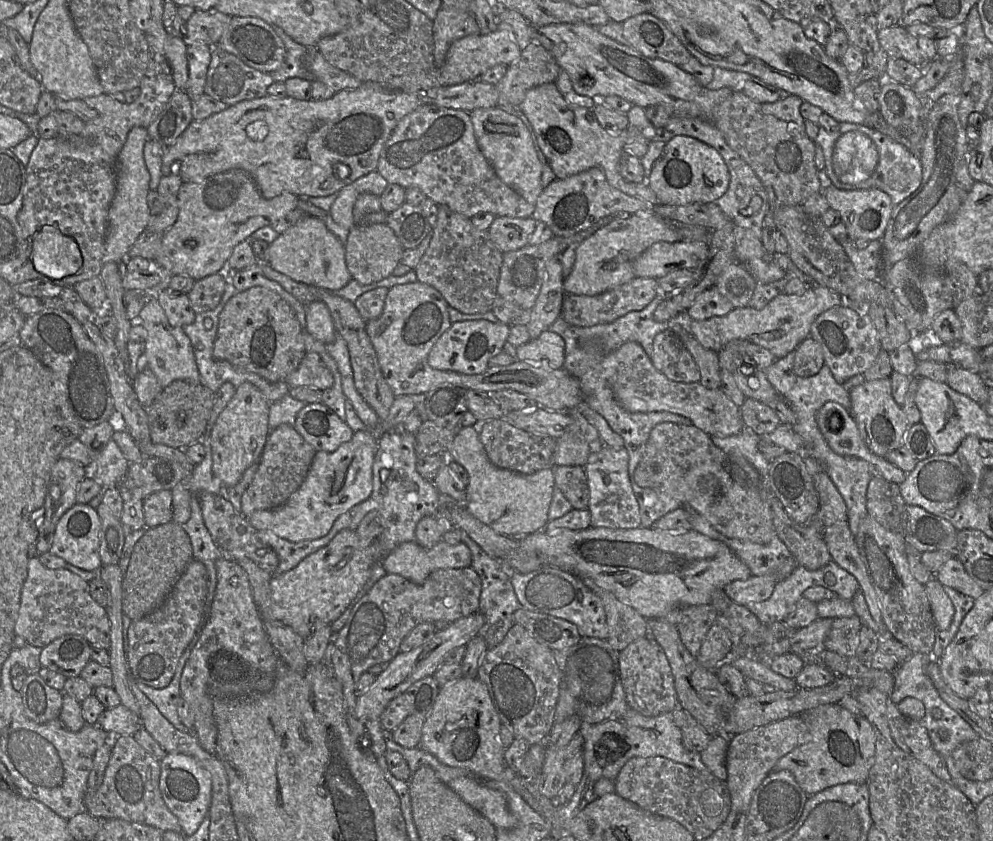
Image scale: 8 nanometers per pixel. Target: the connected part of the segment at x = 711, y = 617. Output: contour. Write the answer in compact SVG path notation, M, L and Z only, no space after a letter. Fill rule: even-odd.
M711 603L682 608L676 627L681 641L693 656L698 656L701 644L717 616L718 612Z

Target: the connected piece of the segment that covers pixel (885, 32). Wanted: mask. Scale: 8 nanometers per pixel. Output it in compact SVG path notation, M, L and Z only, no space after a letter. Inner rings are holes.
M901 25L879 29L877 37L880 46L888 57L904 59L916 66L924 65L931 61L920 50L917 38Z

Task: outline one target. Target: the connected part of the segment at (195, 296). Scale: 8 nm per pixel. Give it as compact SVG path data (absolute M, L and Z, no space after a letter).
M219 273L195 280L187 294L196 313L215 309L221 302L227 286L226 279Z

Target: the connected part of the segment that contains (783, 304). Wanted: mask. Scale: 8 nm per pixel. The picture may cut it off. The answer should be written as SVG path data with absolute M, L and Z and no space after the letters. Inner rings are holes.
M808 284L807 288L803 294L780 294L761 310L756 310L749 306L734 307L731 312L724 316L716 316L706 320L692 320L688 326L689 333L691 333L704 348L716 352L731 341L743 340L768 349L777 359L782 358L788 353L794 352L802 341L810 337L811 325L820 314L844 303L844 298L840 294L825 286Z

